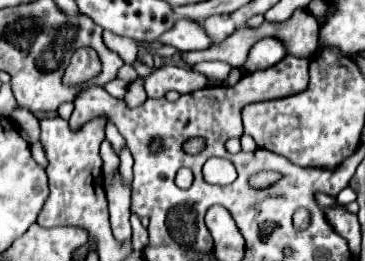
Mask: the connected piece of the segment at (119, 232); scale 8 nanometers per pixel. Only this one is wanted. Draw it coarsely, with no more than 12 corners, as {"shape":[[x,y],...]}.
{"shape":[[119,170],[105,176],[109,220],[119,242],[131,240],[131,190]]}

